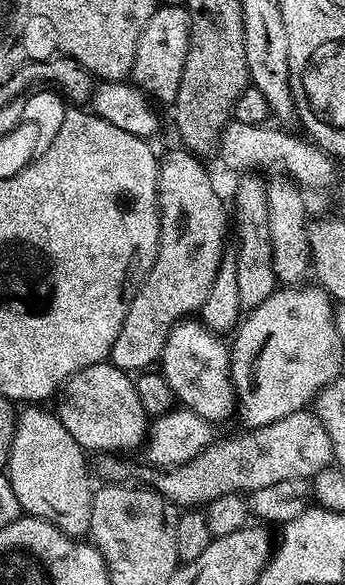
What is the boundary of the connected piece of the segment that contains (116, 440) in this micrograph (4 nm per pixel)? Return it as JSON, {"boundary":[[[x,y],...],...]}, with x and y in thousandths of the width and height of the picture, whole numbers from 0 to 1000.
{"boundary":[[[316,615],[267,622],[206,643],[180,662],[165,687],[162,706],[186,725],[186,732],[197,732],[197,745],[209,745],[209,752],[220,752],[220,759],[232,759],[252,773],[270,773],[270,769],[301,769],[290,773],[388,769],[397,762],[403,768],[420,754],[429,740],[429,709],[406,691],[406,677],[394,677],[388,646],[368,634],[336,629],[330,621]]]}

